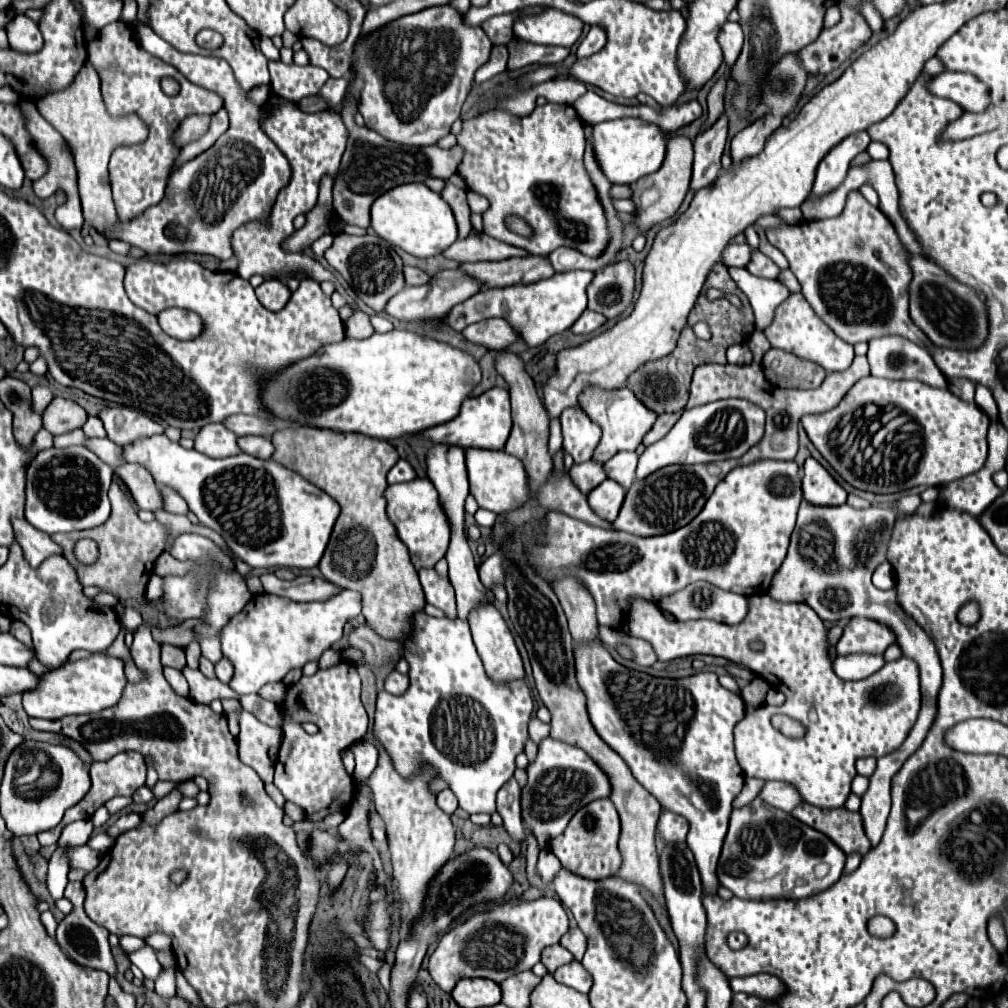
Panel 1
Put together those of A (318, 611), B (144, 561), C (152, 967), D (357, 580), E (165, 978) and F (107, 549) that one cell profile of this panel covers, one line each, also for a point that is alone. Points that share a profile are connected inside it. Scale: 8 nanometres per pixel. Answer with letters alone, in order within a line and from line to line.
A
B F
C
D
E

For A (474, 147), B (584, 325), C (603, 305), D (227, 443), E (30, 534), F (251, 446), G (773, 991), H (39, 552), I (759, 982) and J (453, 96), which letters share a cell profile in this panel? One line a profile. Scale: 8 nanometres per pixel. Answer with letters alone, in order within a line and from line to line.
A
B
C
D
E H
F
G I
J

